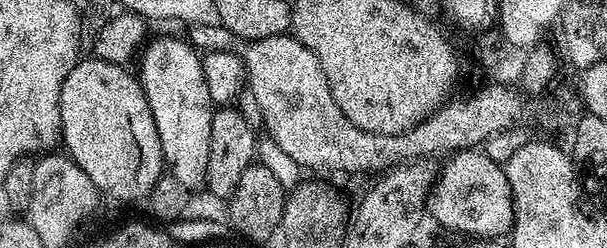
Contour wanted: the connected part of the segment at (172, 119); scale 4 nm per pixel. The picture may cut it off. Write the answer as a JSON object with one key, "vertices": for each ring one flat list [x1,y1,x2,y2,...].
{"vertices":[[158,39,147,42,141,52,142,71,140,82,144,93,148,97,148,105,152,109,152,117,156,121,156,133,160,137,160,149,163,160,168,164,169,174,180,181,188,189,195,189,198,185,206,183,208,173,208,149,212,137,212,117,216,110,210,98,210,90,204,77,202,59,186,43,178,39]]}

